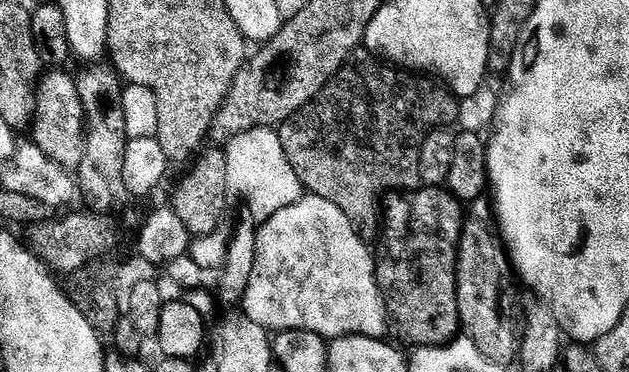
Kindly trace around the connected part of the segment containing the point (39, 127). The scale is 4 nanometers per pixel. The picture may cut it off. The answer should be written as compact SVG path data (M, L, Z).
M51 71L38 82L33 97L33 124L30 126L33 144L45 156L51 158L68 171L78 170L85 140L85 118L83 104L78 97L75 78L67 71Z

